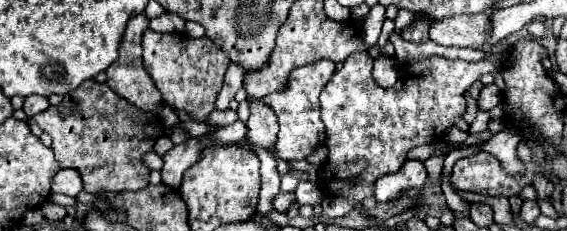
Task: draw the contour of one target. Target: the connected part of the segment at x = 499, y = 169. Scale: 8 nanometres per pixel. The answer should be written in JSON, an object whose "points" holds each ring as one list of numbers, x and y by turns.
{"points":[[524,142,518,146,518,158,520,162,524,164,526,172,522,176,512,176,504,170,504,166,500,164,498,158,494,158,492,154,488,152,478,152,478,154,472,154,472,156,466,156,462,160,458,160,454,164,454,174,452,174,452,184,454,188,458,190,464,190,464,192,476,192,476,194,488,194,488,196,504,196,504,198,510,198,510,196,516,196,520,194,520,190,526,186,526,184,532,184,532,178,534,178,534,164,532,164,532,150,530,146]]}

